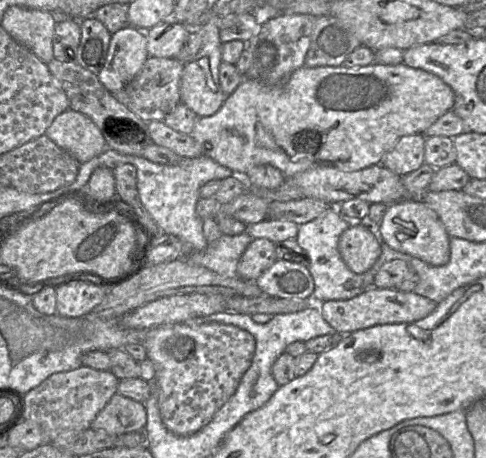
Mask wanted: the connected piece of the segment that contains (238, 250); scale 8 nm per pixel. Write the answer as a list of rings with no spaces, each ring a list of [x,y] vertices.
[[[245,231],[239,235],[223,234],[217,241],[201,252],[193,252],[185,257],[189,262],[208,268],[224,277],[238,277],[238,262],[253,240]]]

